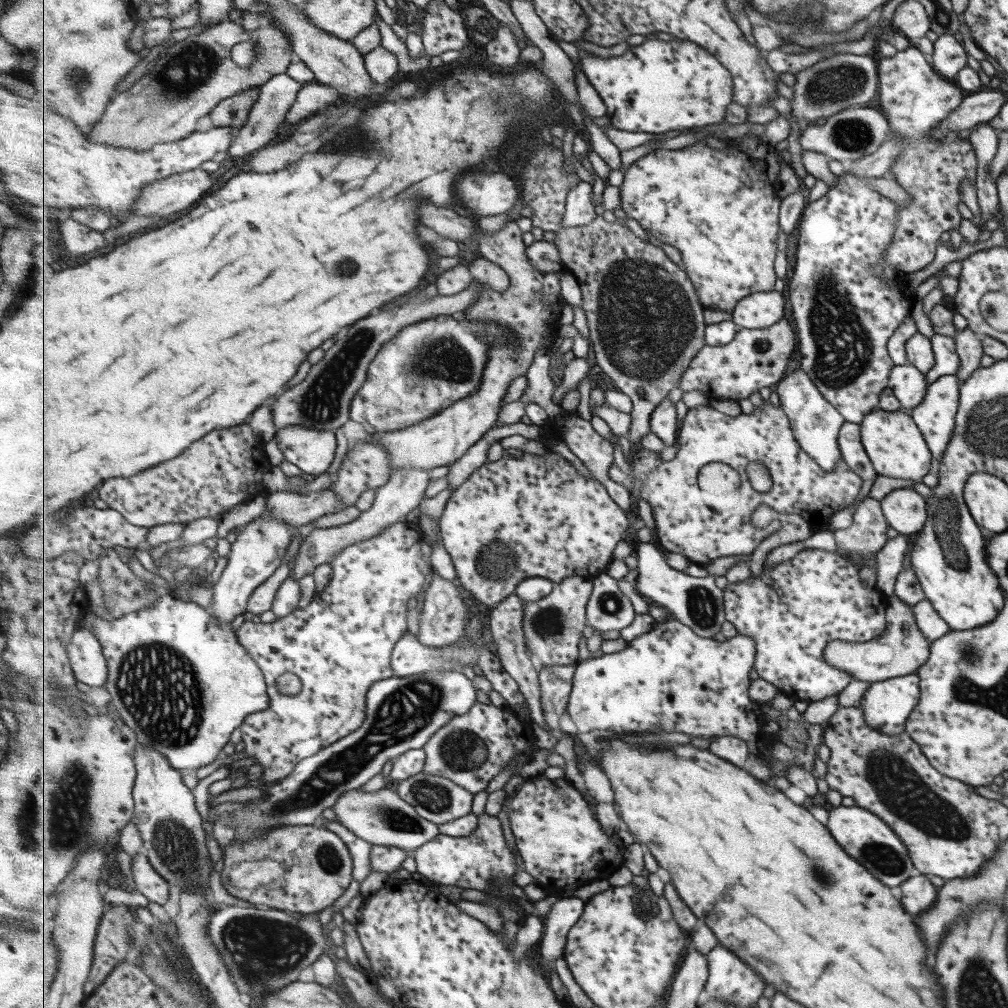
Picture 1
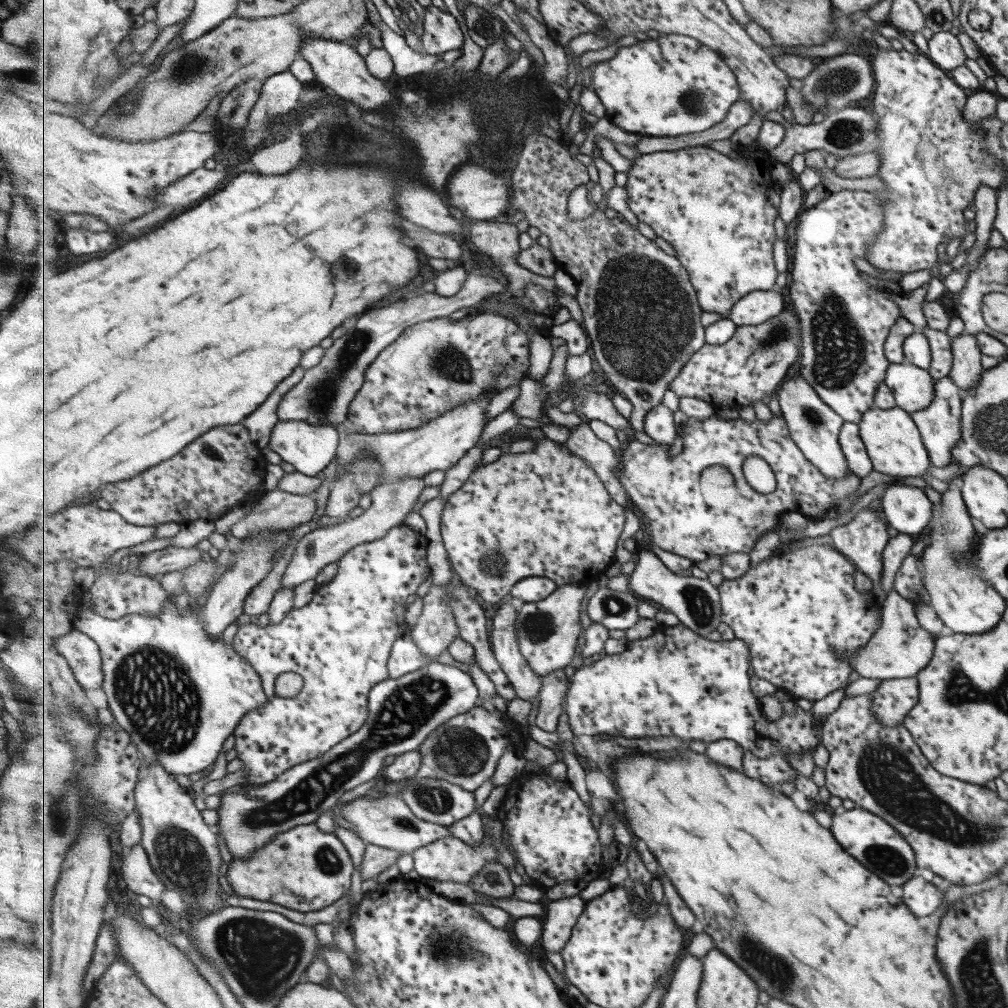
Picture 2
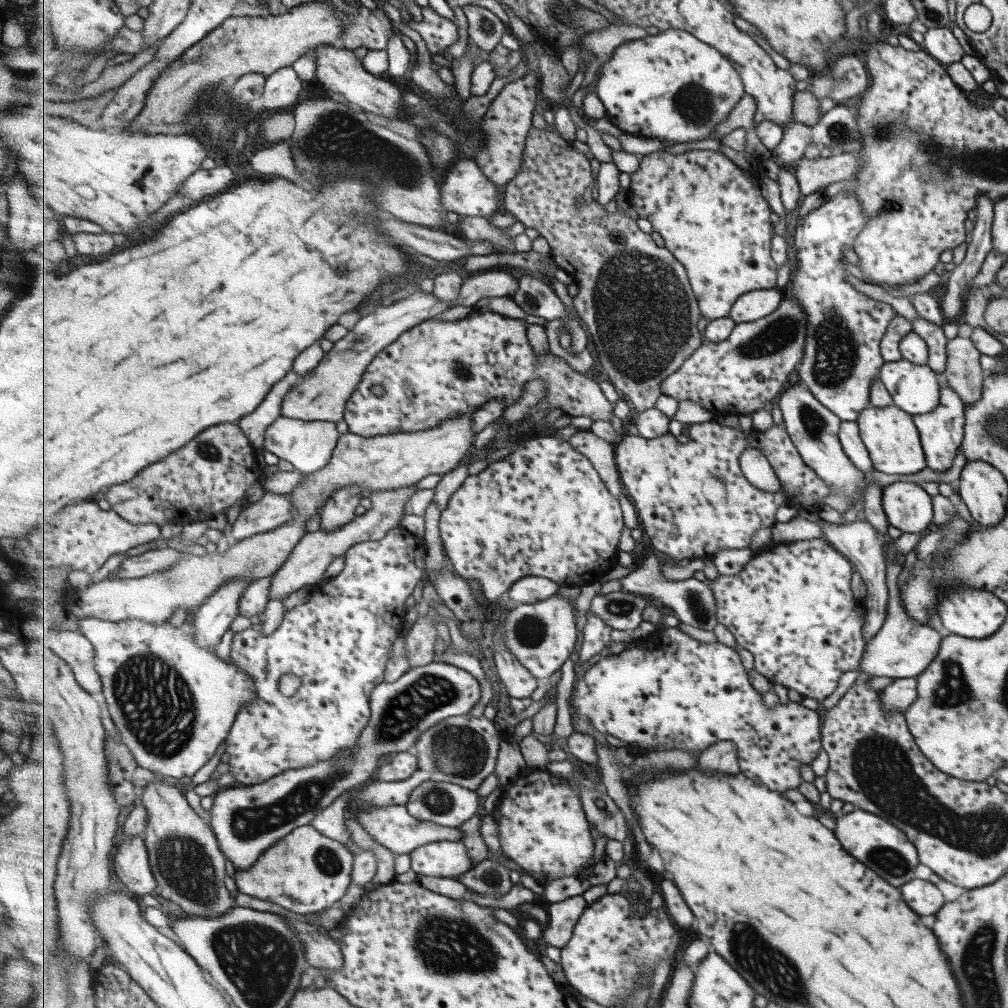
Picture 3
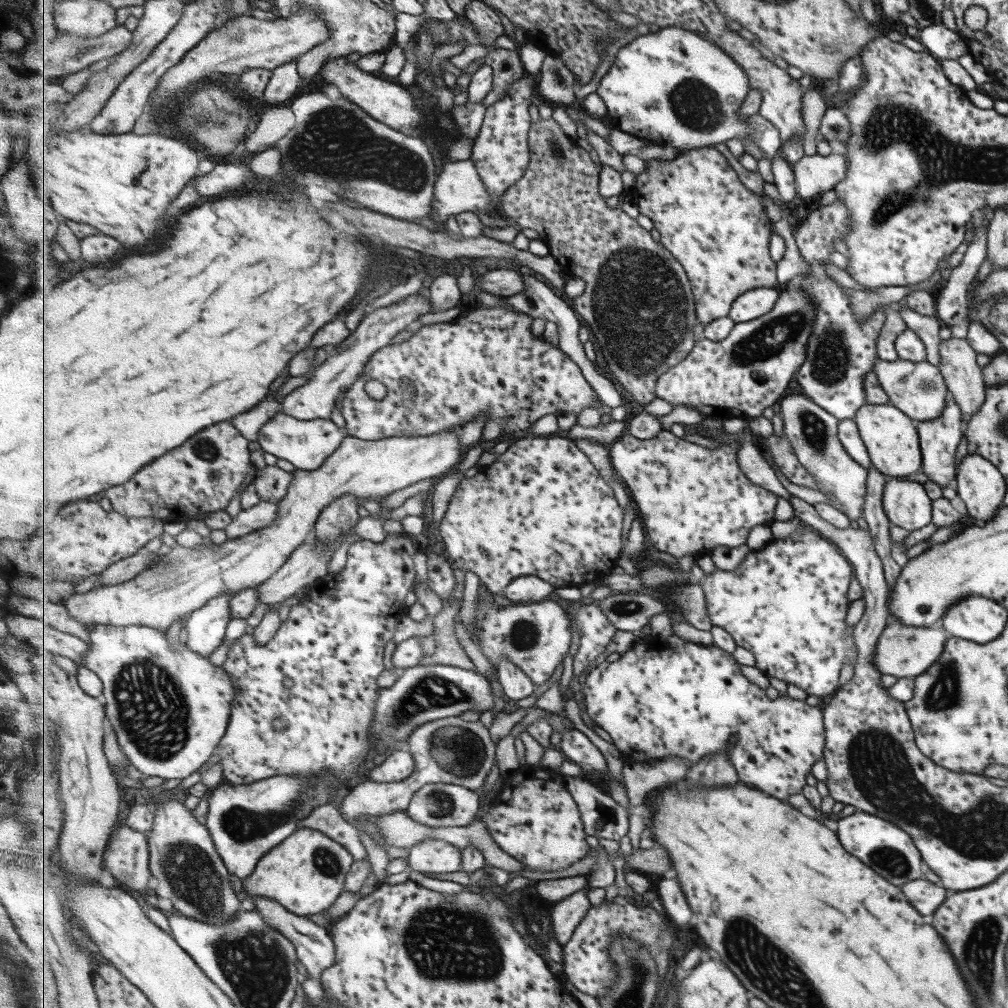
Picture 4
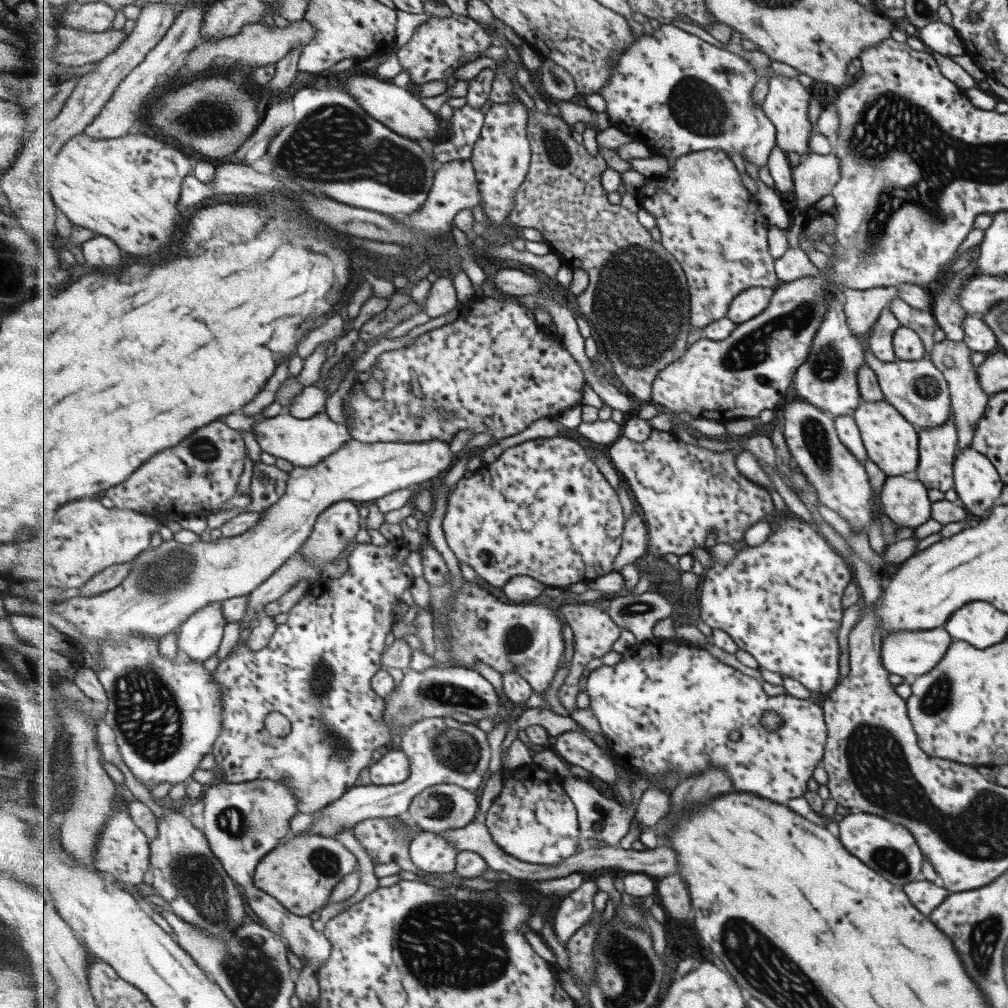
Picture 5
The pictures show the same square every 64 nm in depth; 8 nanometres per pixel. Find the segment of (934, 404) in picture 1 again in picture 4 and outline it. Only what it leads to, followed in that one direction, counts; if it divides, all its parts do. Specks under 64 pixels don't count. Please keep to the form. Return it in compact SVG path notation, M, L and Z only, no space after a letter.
M950 395L945 398L945 408L943 408L943 412L941 412L939 418L925 420L925 422L915 422L919 450L921 452L921 468L919 471L923 472L929 478L928 480L935 482L940 488L943 488L943 486L952 486L955 479L957 465L955 452L959 441L961 441L961 437L964 436L962 433L963 426L961 410L959 410L959 406L955 404L955 400Z

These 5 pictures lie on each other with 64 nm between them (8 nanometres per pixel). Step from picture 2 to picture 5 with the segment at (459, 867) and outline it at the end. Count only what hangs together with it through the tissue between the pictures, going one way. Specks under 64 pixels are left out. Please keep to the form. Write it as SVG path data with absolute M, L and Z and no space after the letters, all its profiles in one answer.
M421 831L410 844L410 855L413 863L428 873L453 873L457 870L457 861L460 853L455 852L455 846L451 844L444 836L429 831Z

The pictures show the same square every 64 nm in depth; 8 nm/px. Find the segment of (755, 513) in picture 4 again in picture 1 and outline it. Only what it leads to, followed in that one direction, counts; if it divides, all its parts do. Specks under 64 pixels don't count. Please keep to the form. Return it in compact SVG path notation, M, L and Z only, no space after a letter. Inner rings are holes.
M763 400L763 404L755 408L753 414L741 413L739 416L727 416L712 406L691 408L682 420L677 443L679 449L670 461L661 458L657 450L648 450L642 445L637 445L637 448L632 447L630 458L633 473L623 484L629 488L636 500L642 498L650 505L655 515L653 518L661 547L668 552L683 555L692 563L704 565L716 558L751 555L763 540L778 532L782 528L779 520L771 521L765 528L753 524L753 512L761 504L780 513L799 514L805 524L806 533L812 533L812 530L824 526L834 512L851 505L861 488L861 477L857 476L841 458L837 460L836 469L831 472L821 470L821 467L813 462L813 458L809 458L809 454L801 450L801 442L793 434L791 420L788 414L785 414L783 407L773 406L769 400ZM753 461L765 463L767 469L771 471L773 488L769 492L755 490L753 482L749 480L749 463ZM711 462L725 462L733 466L741 474L741 486L737 490L727 490L727 492L703 490L698 476L701 474L701 468Z

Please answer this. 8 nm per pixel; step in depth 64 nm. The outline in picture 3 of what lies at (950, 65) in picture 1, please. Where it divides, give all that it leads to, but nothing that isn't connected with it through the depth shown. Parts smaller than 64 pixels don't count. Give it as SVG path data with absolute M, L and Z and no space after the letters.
M948 27L930 28L922 34L921 49L943 67L950 62L960 62L964 52Z

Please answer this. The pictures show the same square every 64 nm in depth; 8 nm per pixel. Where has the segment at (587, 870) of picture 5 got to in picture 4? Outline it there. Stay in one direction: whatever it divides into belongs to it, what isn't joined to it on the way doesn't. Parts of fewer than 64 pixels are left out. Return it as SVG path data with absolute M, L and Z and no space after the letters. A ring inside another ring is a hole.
M397 810L397 812L393 812L393 814L385 814L385 816L373 818L373 823L379 825L379 831L385 835L385 839L387 839L389 845L411 850L418 842L425 839L445 839L449 844L455 844L455 846L459 846L461 850L465 851L470 851L470 849L475 846L477 850L481 850L481 852L485 854L486 862L493 864L495 868L507 870L510 874L514 872L516 875L521 876L523 872L532 871L529 865L525 865L525 863L517 860L499 846L499 843L492 837L488 825L485 825L480 818L469 826L433 828L431 826L425 826L425 824L421 824L421 822L417 822L417 820L413 820L407 811ZM660 846L657 849L635 849L627 857L625 867L631 871L659 874L668 876L672 874L673 863L669 857L669 851Z

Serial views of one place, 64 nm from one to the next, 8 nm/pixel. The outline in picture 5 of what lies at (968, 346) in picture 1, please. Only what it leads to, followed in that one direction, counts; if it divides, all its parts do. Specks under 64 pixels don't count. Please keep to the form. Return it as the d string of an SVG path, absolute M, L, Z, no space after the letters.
M943 339L933 345L931 355L929 355L933 366L937 367L937 370L943 375L948 388L950 412L953 414L953 424L955 424L955 430L957 430L958 450L967 447L971 442L973 426L975 426L978 418L981 418L988 397L979 388L979 382L977 382L977 376L975 376L975 368L970 363L970 354L971 350L965 346L963 340L951 342L951 340Z

